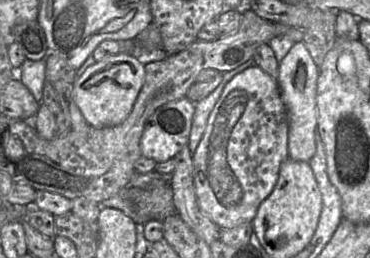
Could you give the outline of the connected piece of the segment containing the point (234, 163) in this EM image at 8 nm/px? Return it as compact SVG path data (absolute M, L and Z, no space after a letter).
M258 66L230 80L214 106L203 137L192 154L196 196L201 210L219 227L252 222L260 204L271 194L282 163L288 158L288 114L278 83Z

